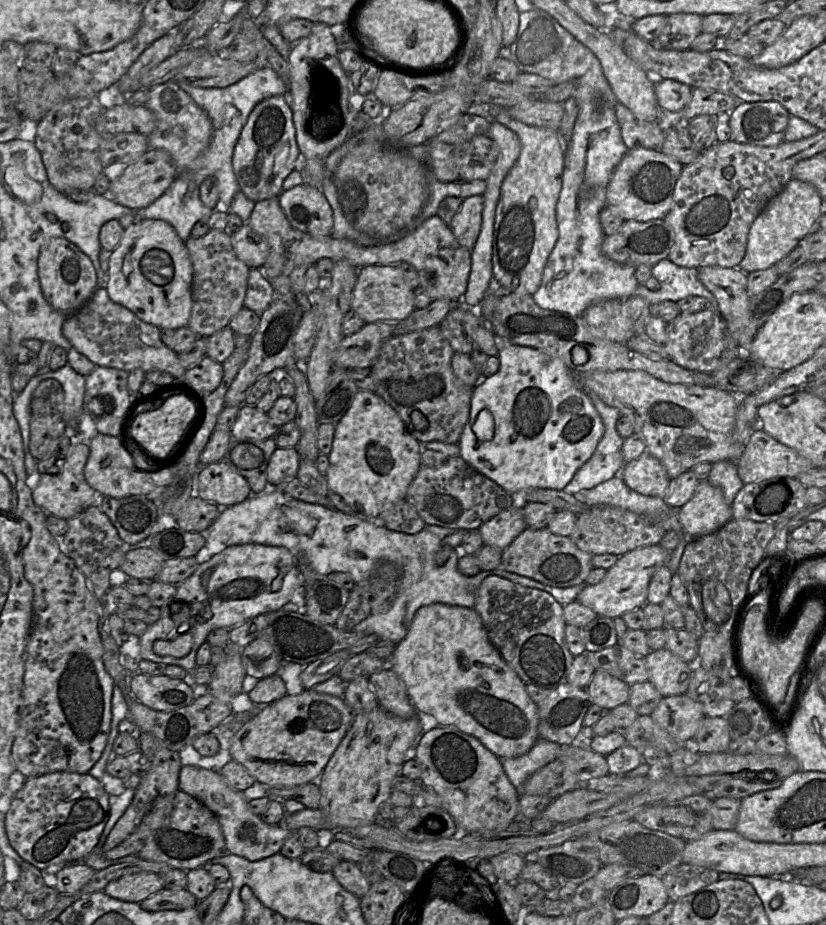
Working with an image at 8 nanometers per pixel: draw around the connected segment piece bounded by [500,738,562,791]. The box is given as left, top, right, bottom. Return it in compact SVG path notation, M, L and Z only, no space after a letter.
M539 738L525 754L512 758L500 758L500 762L510 783L519 791L529 776L556 760L561 751L561 745Z

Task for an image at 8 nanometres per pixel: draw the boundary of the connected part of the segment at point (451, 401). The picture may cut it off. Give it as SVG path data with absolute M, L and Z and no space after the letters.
M440 327L398 334L382 346L375 363L370 367L375 392L389 404L401 418L405 430L420 443L440 441L457 444L470 415L473 388L459 380L451 368L454 354Z

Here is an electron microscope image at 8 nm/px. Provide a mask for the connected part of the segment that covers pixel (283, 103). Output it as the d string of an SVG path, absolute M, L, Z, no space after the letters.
M273 96L251 111L235 145L232 167L241 192L254 203L277 198L285 178L305 159L296 142L292 111L284 96Z

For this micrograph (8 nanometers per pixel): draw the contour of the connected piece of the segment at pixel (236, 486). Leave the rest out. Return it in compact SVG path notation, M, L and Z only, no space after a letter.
M219 461L199 469L195 495L226 508L248 499L252 490L241 474Z

